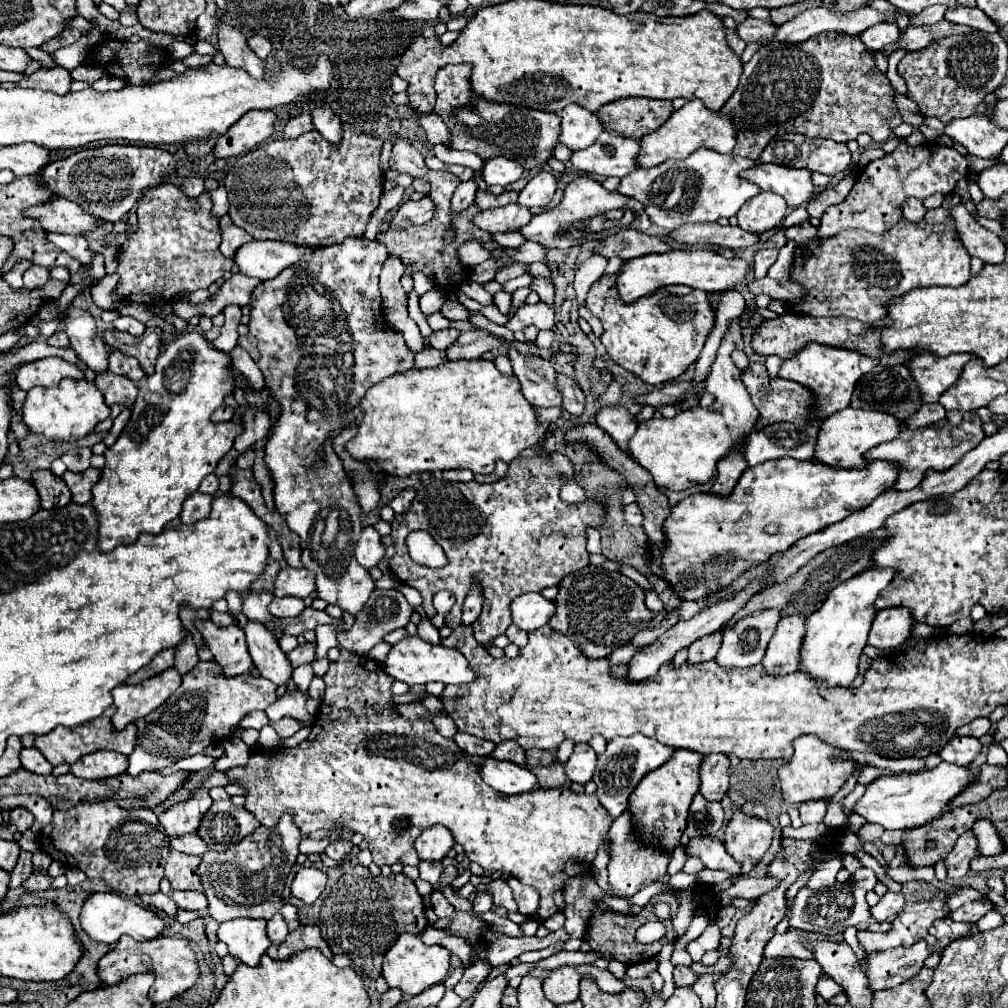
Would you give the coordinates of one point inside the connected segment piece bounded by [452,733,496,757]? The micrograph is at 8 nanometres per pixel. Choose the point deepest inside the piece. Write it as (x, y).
(472, 745)

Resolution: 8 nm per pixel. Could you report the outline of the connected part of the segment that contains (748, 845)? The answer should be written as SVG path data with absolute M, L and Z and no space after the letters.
M738 809L730 817L724 833L724 845L728 853L742 865L742 871L748 873L752 863L762 859L768 851L774 837L774 827L760 817L746 815Z

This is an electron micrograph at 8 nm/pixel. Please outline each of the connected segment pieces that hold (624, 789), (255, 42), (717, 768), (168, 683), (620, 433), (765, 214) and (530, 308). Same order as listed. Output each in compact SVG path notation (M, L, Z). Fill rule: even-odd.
M632 735L632 737L618 737L614 741L608 741L606 751L598 755L598 763L596 763L596 771L592 775L592 781L596 783L596 795L598 801L610 811L612 817L622 815L622 811L628 807L628 797L632 795L634 787L640 783L640 779L658 769L660 765L664 765L670 755L674 753L672 747L666 747L650 737L644 735Z
M260 35L250 37L250 39L248 39L248 45L250 45L250 49L252 49L260 59L266 59L266 57L268 57L268 53L270 53L270 49L272 49L270 39L260 37Z
M706 755L700 767L700 793L708 801L722 801L728 791L730 759L726 755Z
M170 667L170 671L162 671L162 675L154 675L154 679L146 679L146 683L118 685L112 691L116 705L116 713L112 717L114 727L122 731L128 723L146 717L176 691L180 679L182 677L176 671L176 667Z
M612 405L612 407L602 407L596 413L596 425L600 429L604 429L614 441L616 445L626 451L630 437L634 435L638 421L634 419L634 415L622 407L622 405Z
M770 191L758 193L738 211L738 225L750 233L766 233L778 229L786 217L786 201Z
M544 302L535 305L525 304L517 310L506 327L512 332L523 330L525 327L535 325L538 329L556 329L554 322L554 307L549 307Z

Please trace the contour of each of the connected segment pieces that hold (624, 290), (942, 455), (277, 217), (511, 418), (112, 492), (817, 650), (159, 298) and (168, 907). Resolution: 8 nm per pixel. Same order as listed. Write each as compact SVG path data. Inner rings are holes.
M670 249L666 253L650 253L644 257L628 259L618 271L616 289L624 303L632 303L634 299L650 295L666 285L688 285L694 289L702 289L706 293L714 293L734 289L738 283L746 283L746 273L748 263L740 257L726 259L708 249Z
M966 413L964 421L956 427L950 425L930 425L924 429L906 429L898 439L880 443L878 447L870 449L866 453L866 461L890 461L898 467L898 477L894 481L894 487L890 491L908 491L918 487L918 483L926 477L926 473L932 471L946 471L952 465L956 465L970 449L974 449L984 439L982 433L982 421L974 413Z
M342 123L342 139L330 147L316 131L304 133L294 141L282 139L266 143L236 161L232 171L224 179L224 187L230 199L228 215L232 221L248 231L254 239L278 239L288 243L304 243L312 247L326 247L342 243L346 237L362 237L366 223L378 207L384 173L380 167L382 141Z
M486 359L450 361L430 369L410 369L406 373L392 375L368 389L358 409L350 413L348 423L354 423L360 411L364 411L364 415L358 421L358 431L344 449L352 455L352 459L368 461L376 473L396 477L446 469L492 473L498 459L510 463L522 449L532 447L546 437L546 425L536 423L534 407L524 399L518 379L502 375L494 363Z
M184 331L170 341L158 357L156 373L138 381L138 397L134 401L132 417L118 441L106 449L106 467L102 477L92 487L92 501L98 515L98 549L108 553L116 545L134 543L140 533L160 533L162 527L180 515L182 503L188 495L198 491L200 481L210 475L218 461L232 449L234 439L244 431L244 425L212 423L210 415L224 403L224 397L234 391L234 377L230 375L232 361L226 353L216 351L196 331Z
M872 565L854 579L846 579L846 583L840 583L834 591L830 591L826 603L806 619L806 639L802 643L800 671L810 673L814 679L820 679L830 687L848 687L854 681L858 675L858 659L866 647L872 621L878 613L874 601L878 599L880 591L890 585L894 575L896 571L892 567Z
M168 181L146 191L138 201L136 213L140 229L118 251L118 291L124 301L144 305L170 303L182 291L190 293L216 283L234 265L218 249L220 231L212 215L210 193L204 191L194 199Z
M164 893L142 895L142 897L140 897L140 901L142 901L144 905L152 905L152 907L156 907L156 909L164 911L168 917L174 917L174 915L176 915L176 903L174 903L174 899L170 899L170 897L168 897L168 895L164 895Z

